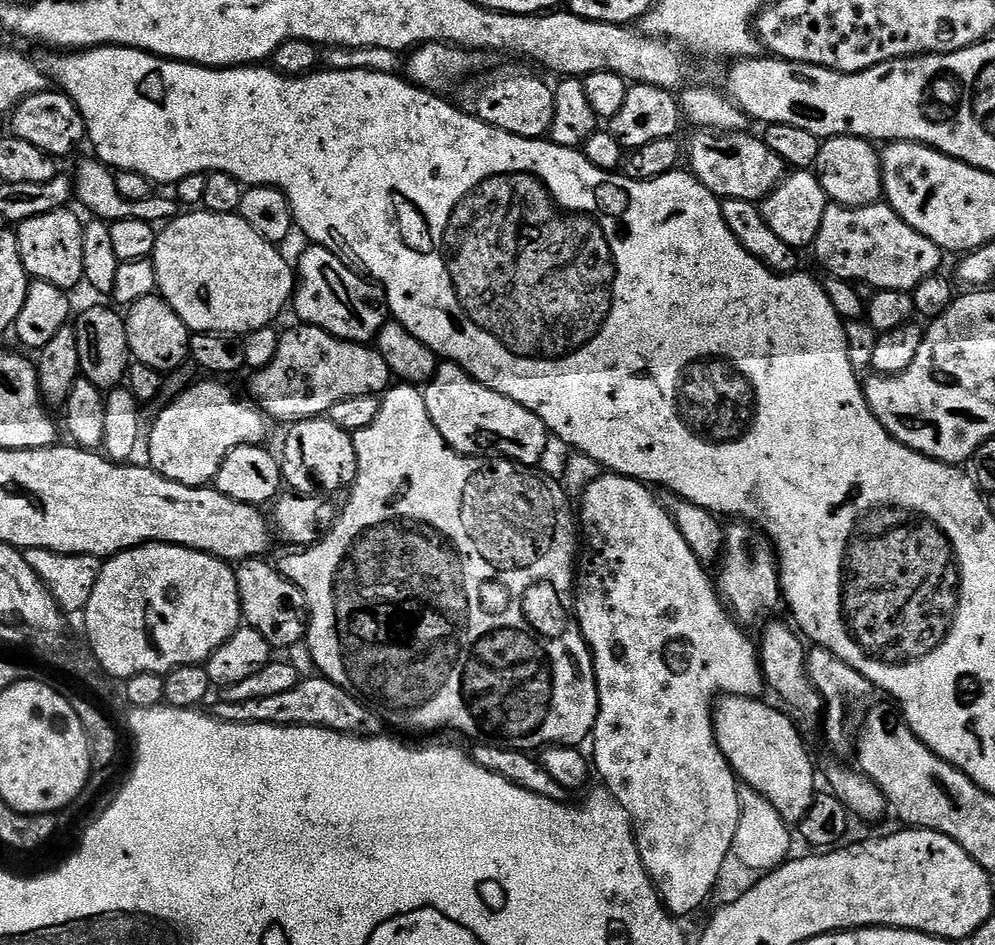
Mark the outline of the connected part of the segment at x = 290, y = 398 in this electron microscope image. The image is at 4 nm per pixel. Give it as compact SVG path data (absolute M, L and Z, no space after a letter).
M300 324L295 327L289 332L286 330L280 332L278 354L274 354L274 362L251 373L252 381L248 384L247 395L265 416L273 421L288 420L287 422L320 418L330 410L330 406L346 398L380 396L388 391L394 377L386 366L382 354L377 352L375 347L340 340L337 336L332 336L326 330L316 328L312 324Z

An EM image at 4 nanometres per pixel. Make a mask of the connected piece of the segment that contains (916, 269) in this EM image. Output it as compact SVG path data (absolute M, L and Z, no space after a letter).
M887 202L861 208L843 208L840 204L829 203L816 235L815 252L817 262L828 276L866 282L882 292L911 292L918 282L941 271L942 250L930 242L930 238L911 228Z

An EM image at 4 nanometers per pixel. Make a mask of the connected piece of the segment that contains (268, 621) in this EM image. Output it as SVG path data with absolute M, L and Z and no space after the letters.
M253 558L235 565L242 620L247 627L258 630L273 649L290 650L308 635L308 603L299 586L285 578L275 563L267 564L266 561Z

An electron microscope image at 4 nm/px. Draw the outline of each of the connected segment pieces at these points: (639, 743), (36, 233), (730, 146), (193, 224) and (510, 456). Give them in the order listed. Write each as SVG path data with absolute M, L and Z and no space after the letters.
M601 474L586 486L578 501L582 555L578 560L578 575L574 580L574 619L579 622L580 632L592 652L592 665L596 667L596 685L600 699L596 726L590 737L590 756L594 761L595 775L597 772L604 779L603 787L624 807L632 822L636 849L646 866L648 877L656 887L656 893L660 895L660 900L669 913L673 917L681 918L680 916L688 916L691 912L698 911L707 902L708 895L715 890L716 883L720 880L724 863L727 862L728 856L730 860L733 855L732 843L738 834L742 788L736 773L728 764L728 759L716 745L714 705L725 696L763 697L763 692L766 692L764 671L760 668L757 645L748 641L748 636L744 633L747 631L726 611L713 577L712 580L708 577L709 569L700 563L694 550L686 546L686 538L678 534L678 526L674 526L670 514L666 514L657 493L649 485L642 484L639 480L631 480L629 476Z
M61 210L42 214L38 218L24 220L15 229L18 250L22 266L28 271L32 280L45 280L65 290L83 281L82 270L82 234L84 224L72 213L72 210Z
M700 130L695 133L697 136L686 144L686 160L689 160L690 171L696 179L701 180L716 197L725 200L742 198L753 202L763 201L765 196L771 194L776 189L777 184L786 175L786 165L774 150L770 150L764 145L763 139L759 135L748 136L744 132L722 132L717 134L712 130Z
M192 210L189 216L184 214L177 215L176 219L167 221L163 225L162 231L156 238L156 249L150 257L152 264L156 267L156 286L159 295L164 297L164 301L170 305L178 314L178 318L182 318L182 322L186 322L186 326L193 332L226 332L229 334L247 334L254 330L262 330L263 328L275 325L276 319L280 316L280 311L284 307L289 307L290 301L294 296L294 268L286 257L280 253L281 249L275 244L266 242L266 238L262 238L262 234L257 234L244 219L237 213L230 214L214 214L213 212L205 212L203 210Z
M437 363L436 372L422 388L430 422L442 438L461 456L513 460L525 466L539 465L550 435L548 427L518 402L490 390L474 380L459 364Z

